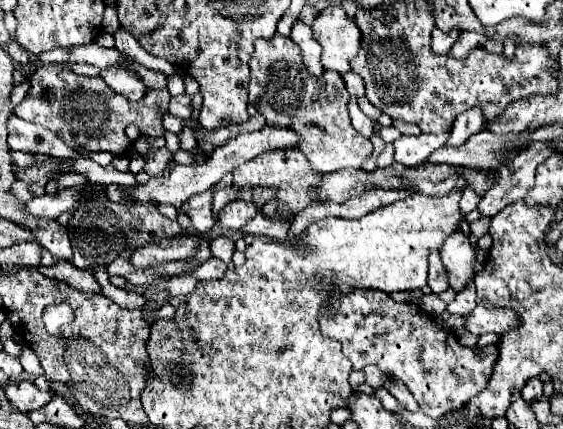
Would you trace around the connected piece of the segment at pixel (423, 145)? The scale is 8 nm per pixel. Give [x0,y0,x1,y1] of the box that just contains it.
[395,131,449,167]

